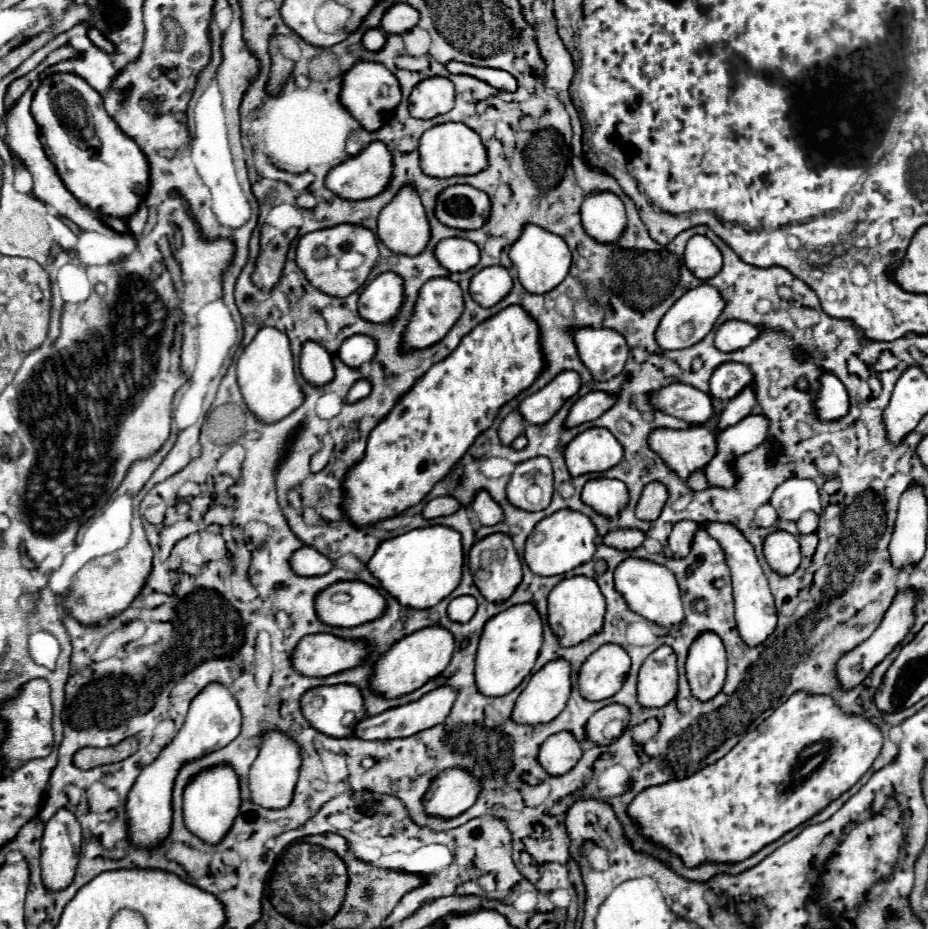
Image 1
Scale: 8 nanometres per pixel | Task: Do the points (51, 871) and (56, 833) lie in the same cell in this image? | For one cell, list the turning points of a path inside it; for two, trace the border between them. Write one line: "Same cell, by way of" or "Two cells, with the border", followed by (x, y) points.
Same cell, by way of (53, 852)

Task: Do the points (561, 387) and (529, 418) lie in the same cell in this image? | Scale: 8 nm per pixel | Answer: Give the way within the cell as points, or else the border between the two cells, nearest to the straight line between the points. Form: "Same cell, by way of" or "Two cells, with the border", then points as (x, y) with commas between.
Same cell, by way of (528, 408)

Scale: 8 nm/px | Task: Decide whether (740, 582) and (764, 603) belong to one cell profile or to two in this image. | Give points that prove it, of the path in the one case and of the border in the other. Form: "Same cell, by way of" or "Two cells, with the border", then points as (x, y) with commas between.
Same cell, by way of (751, 596)

